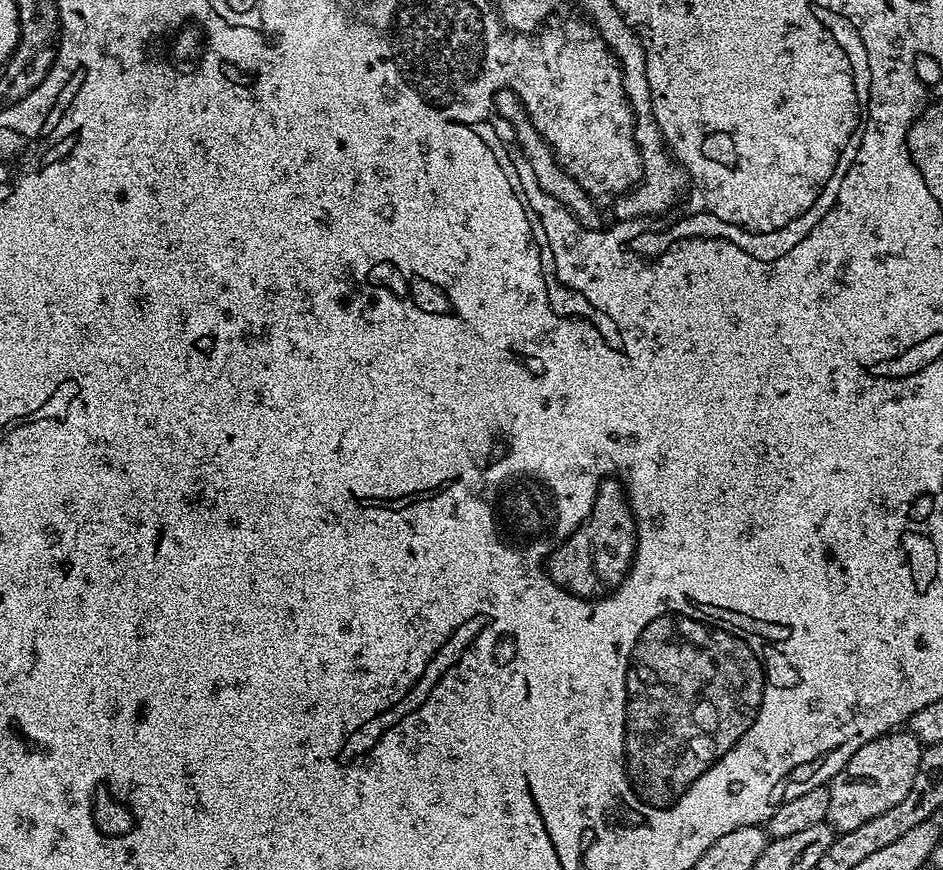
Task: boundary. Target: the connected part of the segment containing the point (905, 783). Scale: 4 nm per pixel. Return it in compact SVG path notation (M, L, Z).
M893 730L866 742L866 746L854 753L850 762L846 762L827 785L830 794L827 823L837 833L858 830L858 826L870 822L870 818L886 814L890 806L898 806L898 802L910 794L910 786L914 786L914 774L918 774L921 755L919 738L907 730Z

